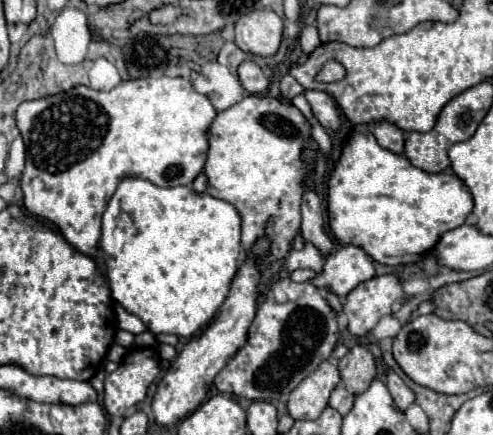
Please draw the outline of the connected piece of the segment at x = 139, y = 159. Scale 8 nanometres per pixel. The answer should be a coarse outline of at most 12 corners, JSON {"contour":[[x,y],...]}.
{"contour":[[183,77],[25,101],[29,213],[95,257],[119,181],[191,185],[217,111]]}

